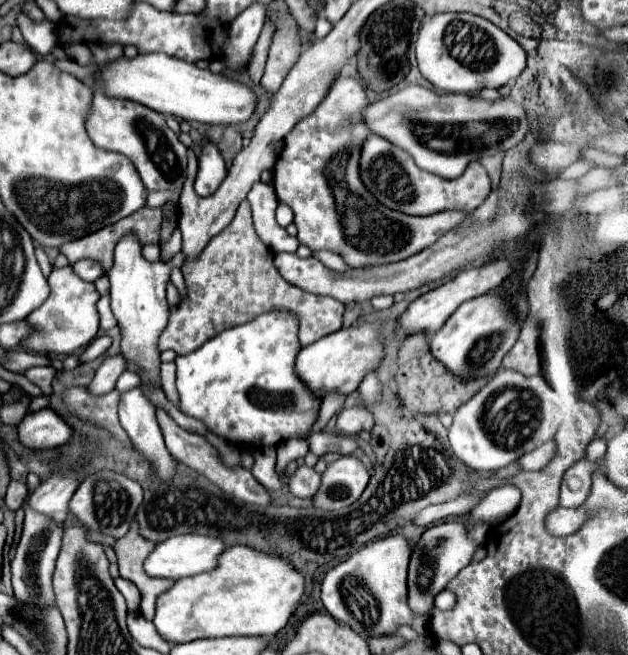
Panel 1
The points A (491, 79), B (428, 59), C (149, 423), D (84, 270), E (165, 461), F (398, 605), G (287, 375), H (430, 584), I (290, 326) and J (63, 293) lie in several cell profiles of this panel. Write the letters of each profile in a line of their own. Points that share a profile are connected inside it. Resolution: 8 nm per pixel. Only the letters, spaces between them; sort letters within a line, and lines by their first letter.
A B
C E
D
F
G I
H
J

